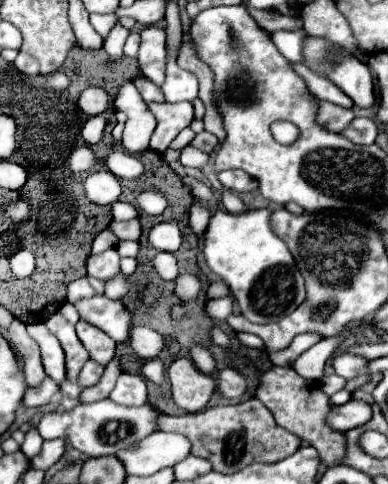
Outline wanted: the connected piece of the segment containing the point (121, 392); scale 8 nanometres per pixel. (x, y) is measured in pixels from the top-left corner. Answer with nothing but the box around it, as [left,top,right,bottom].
[110,372,146,408]

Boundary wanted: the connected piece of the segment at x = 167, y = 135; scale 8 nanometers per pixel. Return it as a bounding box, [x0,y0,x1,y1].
[148,102,194,154]

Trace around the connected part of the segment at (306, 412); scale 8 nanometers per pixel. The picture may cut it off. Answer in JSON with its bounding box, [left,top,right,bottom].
[254,366,344,464]

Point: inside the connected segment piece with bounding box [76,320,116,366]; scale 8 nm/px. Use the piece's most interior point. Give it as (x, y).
(101, 347)

